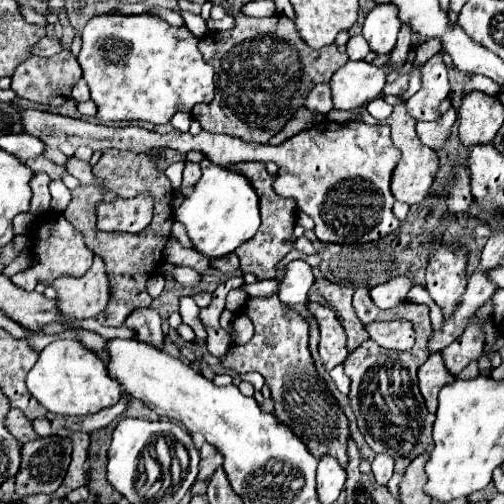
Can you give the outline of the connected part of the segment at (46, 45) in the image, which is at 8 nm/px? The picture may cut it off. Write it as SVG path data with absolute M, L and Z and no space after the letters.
M44 38L44 40L40 40L38 44L34 44L34 46L30 48L30 54L34 54L34 56L42 56L42 58L50 58L50 56L58 54L60 50L62 50L60 40Z

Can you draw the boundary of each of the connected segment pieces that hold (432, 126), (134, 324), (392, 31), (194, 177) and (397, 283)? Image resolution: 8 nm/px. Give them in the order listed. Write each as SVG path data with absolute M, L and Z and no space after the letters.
M453 106L438 119L438 122L418 122L416 132L418 138L430 148L442 148L448 132L457 120L456 110Z
M136 308L124 320L128 328L136 332L136 340L162 348L162 332L160 332L160 316L152 308Z
M378 4L364 20L364 38L374 54L388 54L394 50L400 20L396 20L396 8L390 4Z
M186 162L184 168L184 180L182 180L182 188L184 190L192 190L196 186L196 182L200 180L200 166L196 162Z
M398 276L386 284L374 286L370 290L370 296L378 308L394 308L396 304L406 300L408 290L410 290L410 280L406 276Z

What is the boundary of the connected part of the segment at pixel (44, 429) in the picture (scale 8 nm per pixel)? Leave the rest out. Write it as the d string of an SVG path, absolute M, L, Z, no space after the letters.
M36 418L36 420L32 420L32 428L34 428L34 432L36 432L40 438L46 438L46 436L52 434L48 418Z

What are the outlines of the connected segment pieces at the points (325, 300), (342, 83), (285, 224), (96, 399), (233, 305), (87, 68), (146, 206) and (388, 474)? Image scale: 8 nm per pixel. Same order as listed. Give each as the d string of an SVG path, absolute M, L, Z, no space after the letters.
M316 280L308 292L308 302L318 302L336 312L336 316L348 336L348 340L346 340L348 352L354 352L364 340L368 340L368 332L364 332L364 326L354 312L352 294L354 294L352 288L338 286L328 280Z
M364 60L344 64L332 76L332 82L330 82L334 108L346 112L378 98L386 84L386 76L388 74L384 72L384 68L372 66Z
M244 162L244 164L226 164L224 166L230 172L238 172L242 176L246 176L252 184L252 188L256 190L258 198L260 198L260 216L262 216L262 226L256 232L256 236L248 242L244 242L240 248L236 248L236 254L240 258L240 268L242 272L250 272L256 276L256 280L278 280L282 282L286 266L278 268L280 260L294 248L294 234L292 228L296 224L296 202L294 200L284 200L280 198L276 192L272 192L272 180L274 176L268 176L266 168L262 162Z
M56 340L48 344L28 372L26 388L48 412L62 416L96 414L120 400L120 384L108 376L106 364L76 340Z
M236 288L236 290L232 290L232 292L226 296L226 310L236 312L236 310L240 310L240 308L244 306L246 300L248 300L248 294L246 294L242 288Z
M154 14L94 16L84 28L78 64L82 66L82 76L90 86L102 122L144 120L150 124L168 124L176 112L192 112L196 104L212 102L214 98L214 68L204 62L198 50L198 38L194 38L186 28L170 26Z
M140 194L136 198L114 202L102 202L98 206L98 230L106 232L140 232L152 220L154 198L150 194Z
M378 454L372 462L372 474L376 478L378 484L388 484L388 480L392 478L392 468L394 468L394 460L388 454Z

